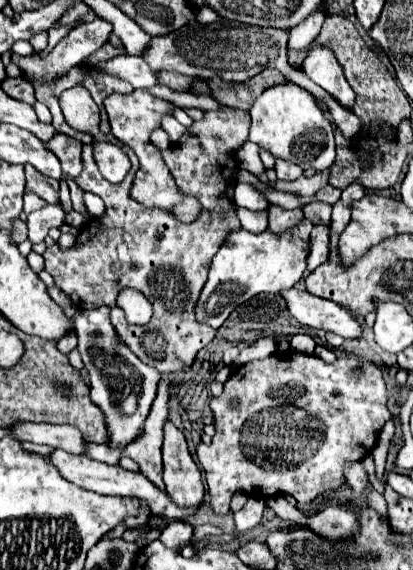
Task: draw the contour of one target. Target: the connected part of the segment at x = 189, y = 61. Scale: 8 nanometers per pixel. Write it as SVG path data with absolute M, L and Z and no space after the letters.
M189 22L187 26L167 36L153 38L143 58L157 72L175 70L179 74L201 76L201 78L221 76L223 80L233 80L233 82L249 80L263 68L277 68L279 72L283 72L283 76L291 78L297 86L309 90L315 98L323 100L329 106L329 112L337 122L339 130L343 132L343 136L353 138L361 128L361 120L353 112L347 112L343 106L333 104L333 98L323 88L313 84L303 72L297 72L289 66L287 40L289 40L289 30L279 30L279 28L253 28L249 24L237 24L237 22L211 22L211 24Z

